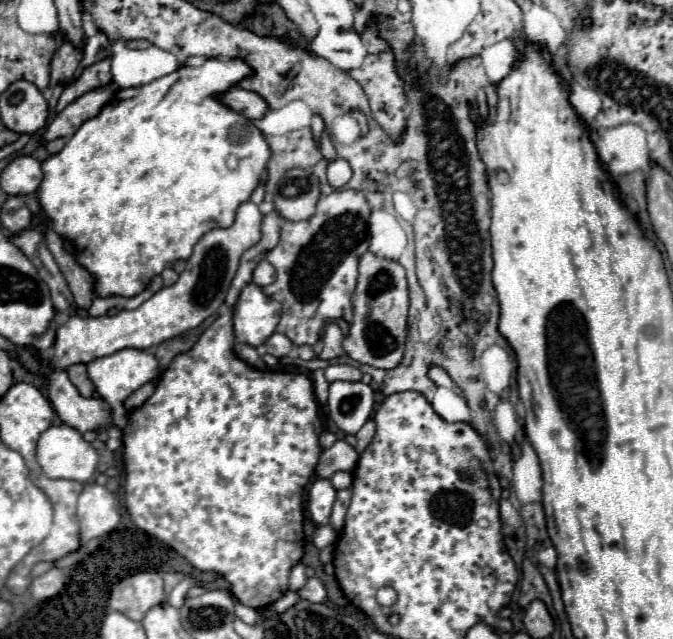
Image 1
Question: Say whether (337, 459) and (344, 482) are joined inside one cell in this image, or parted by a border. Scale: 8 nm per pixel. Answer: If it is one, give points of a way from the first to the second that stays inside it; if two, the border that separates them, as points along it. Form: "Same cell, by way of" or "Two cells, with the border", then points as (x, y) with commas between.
Two cells, with the border (330, 479), (332, 478), (332, 475), (334, 473), (340, 471), (350, 472), (351, 474), (353, 474)

